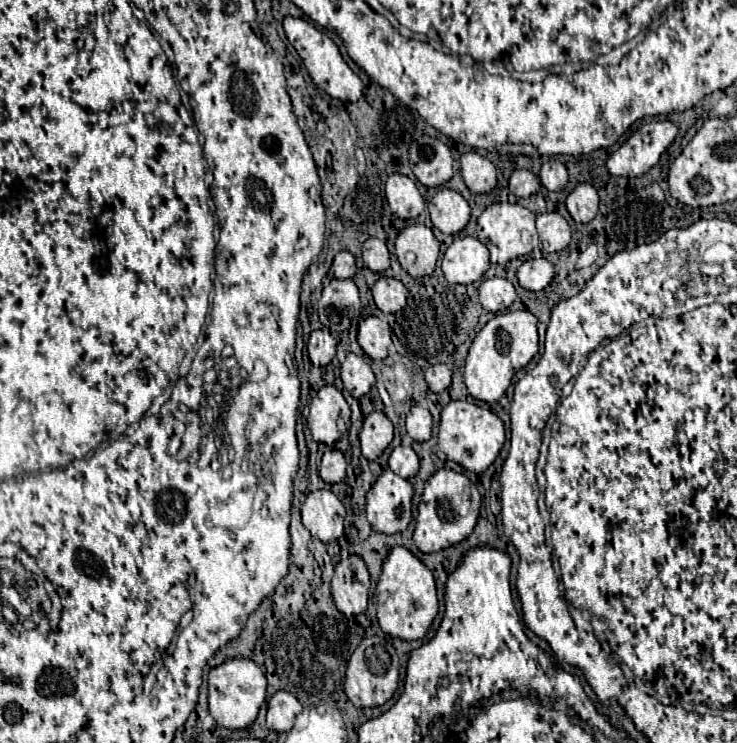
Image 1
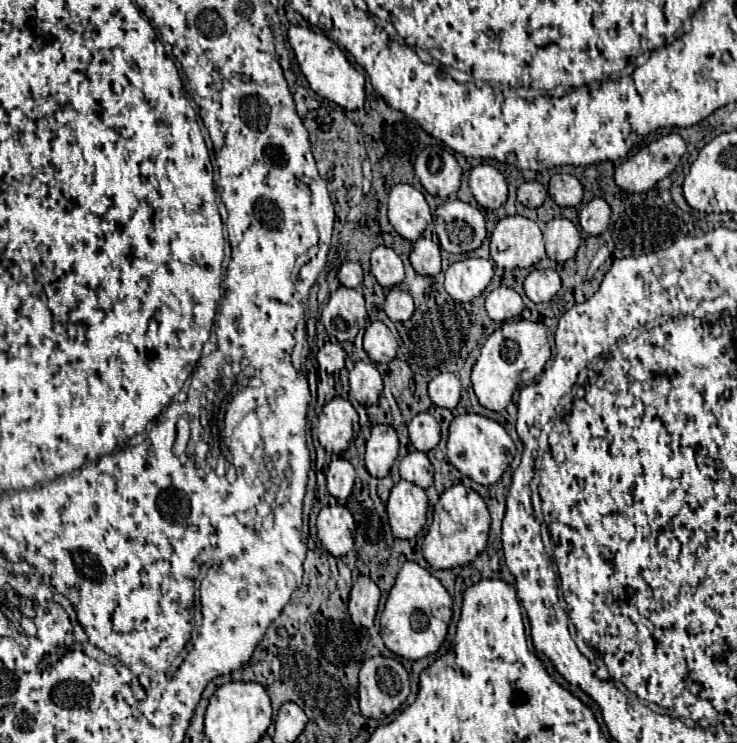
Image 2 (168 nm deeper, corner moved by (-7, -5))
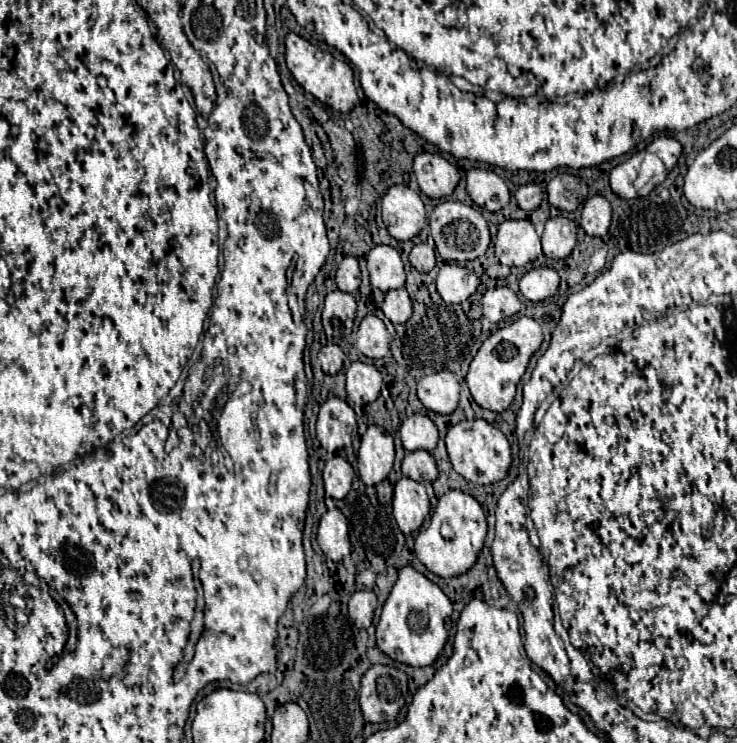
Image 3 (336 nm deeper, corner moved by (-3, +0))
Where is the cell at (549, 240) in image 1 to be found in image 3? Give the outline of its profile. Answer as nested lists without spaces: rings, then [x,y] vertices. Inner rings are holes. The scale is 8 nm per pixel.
[[[564,216],[550,218],[542,234],[542,250],[548,258],[566,258],[576,246],[576,224]]]

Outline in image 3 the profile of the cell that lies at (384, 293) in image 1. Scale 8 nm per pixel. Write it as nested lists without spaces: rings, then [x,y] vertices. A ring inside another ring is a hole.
[[[404,288],[390,290],[384,298],[382,312],[392,324],[404,324],[412,316],[412,302],[408,292]]]

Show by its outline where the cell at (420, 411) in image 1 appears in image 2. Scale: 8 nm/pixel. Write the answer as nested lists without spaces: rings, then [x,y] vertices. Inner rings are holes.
[[[418,413],[408,425],[410,441],[418,451],[430,451],[440,441],[440,425],[430,413]]]

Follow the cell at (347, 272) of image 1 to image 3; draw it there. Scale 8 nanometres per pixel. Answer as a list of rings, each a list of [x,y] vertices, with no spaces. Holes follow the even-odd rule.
[[[346,256],[342,260],[342,264],[338,266],[336,284],[338,284],[338,290],[348,292],[348,294],[354,294],[358,290],[358,286],[360,286],[360,266],[358,266],[358,260],[354,256]]]

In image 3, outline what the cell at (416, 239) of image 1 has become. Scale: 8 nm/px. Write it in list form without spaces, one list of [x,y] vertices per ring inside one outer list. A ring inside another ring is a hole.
[[[416,244],[416,246],[412,248],[412,252],[410,252],[410,264],[412,264],[418,272],[422,272],[422,274],[430,272],[430,270],[436,266],[434,250],[432,250],[428,244]]]

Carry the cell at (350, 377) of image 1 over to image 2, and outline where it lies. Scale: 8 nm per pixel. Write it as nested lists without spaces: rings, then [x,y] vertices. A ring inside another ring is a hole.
[[[358,361],[350,371],[350,391],[362,405],[372,405],[382,393],[382,377],[374,363]]]

